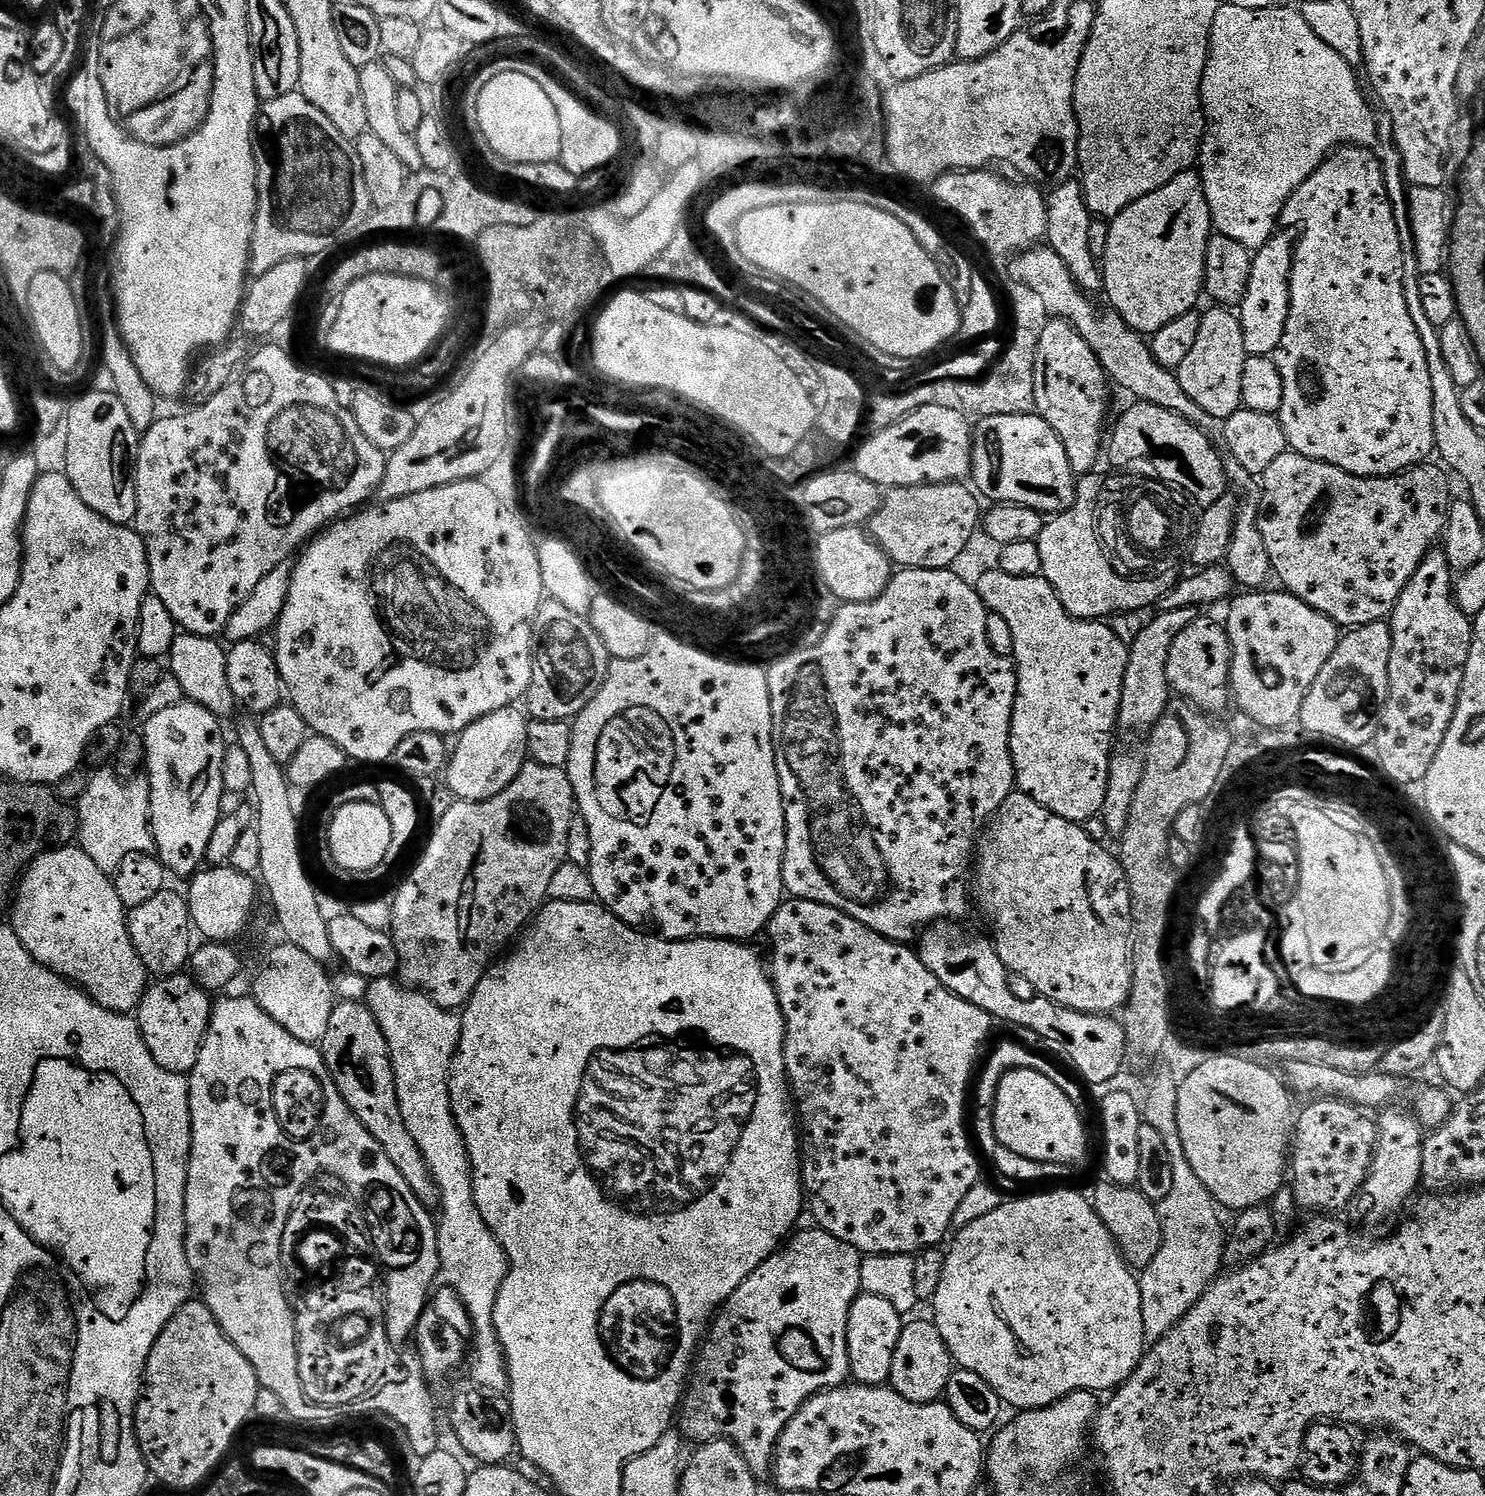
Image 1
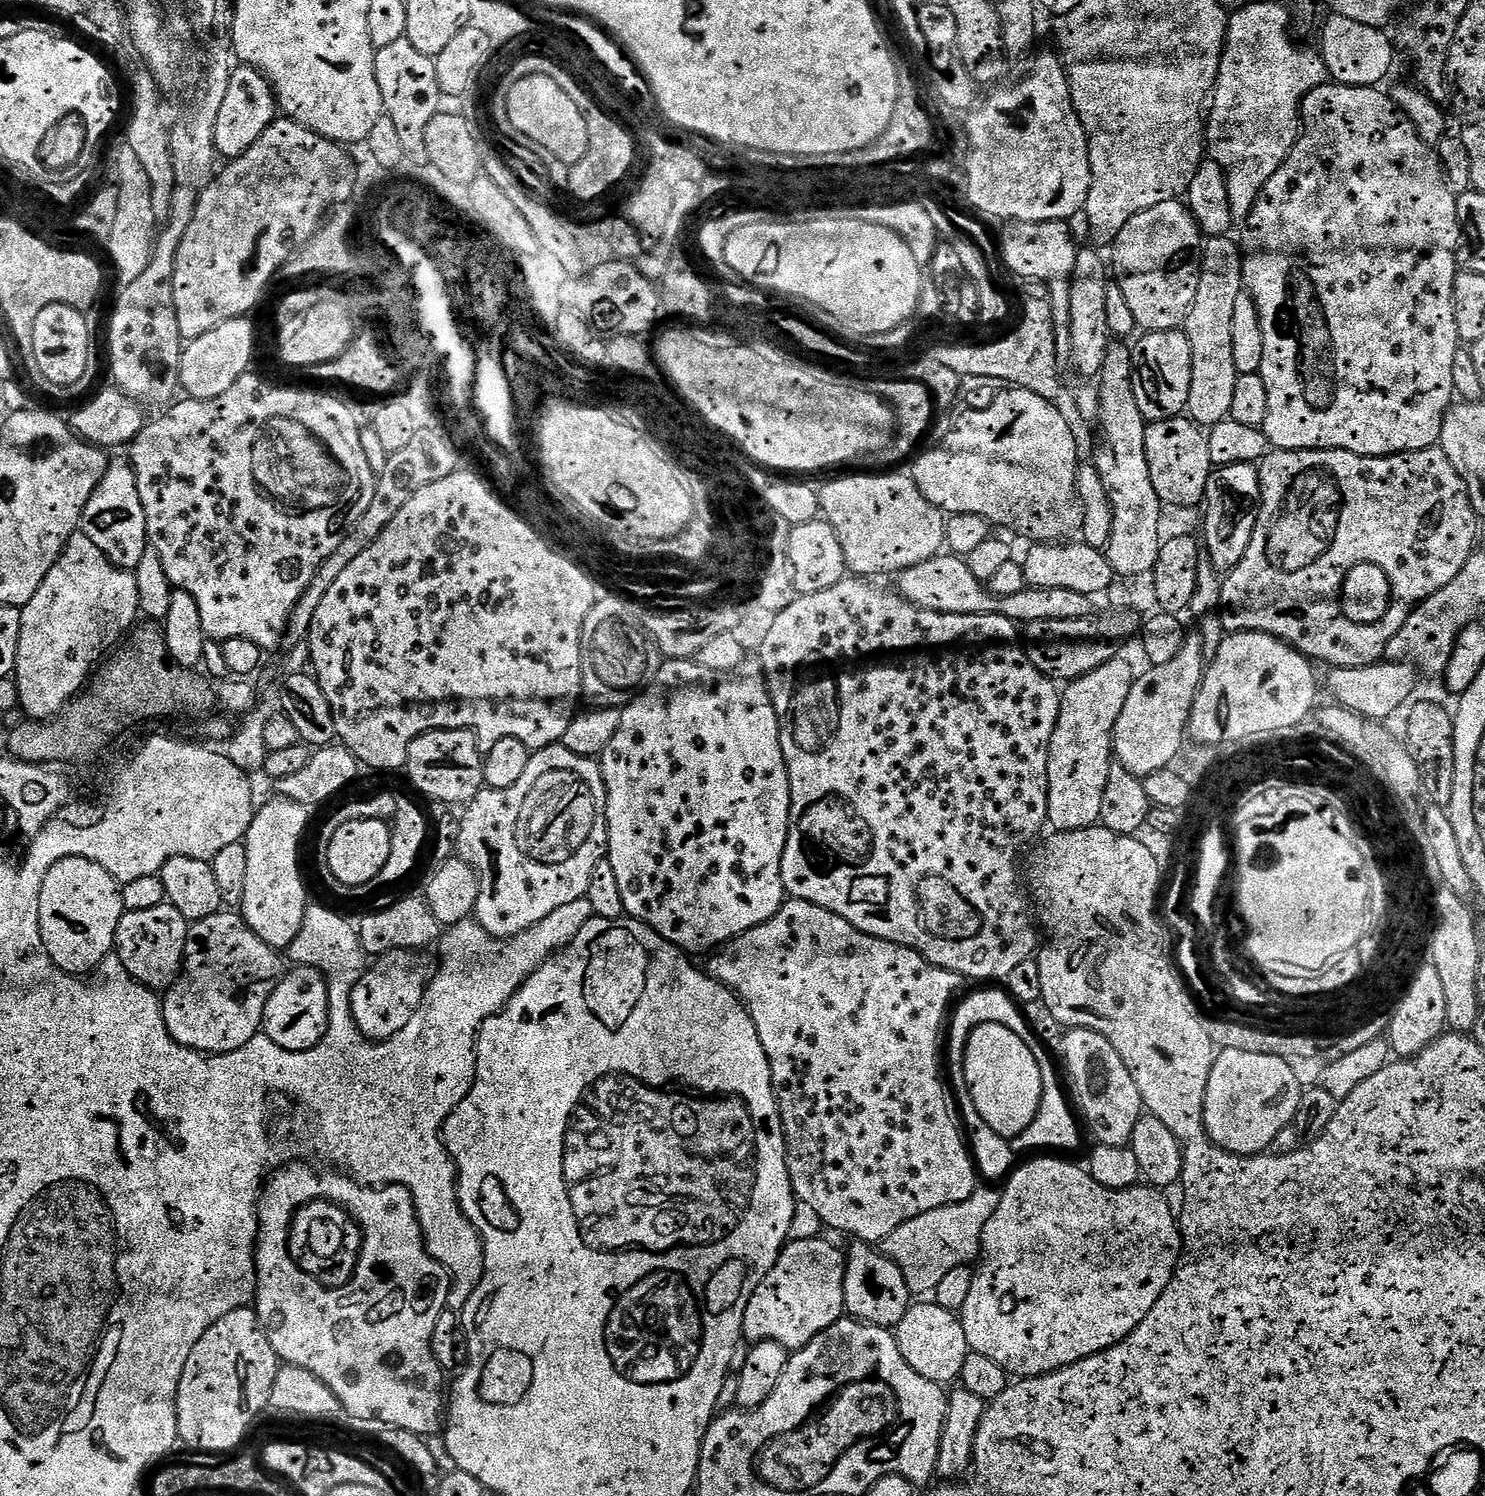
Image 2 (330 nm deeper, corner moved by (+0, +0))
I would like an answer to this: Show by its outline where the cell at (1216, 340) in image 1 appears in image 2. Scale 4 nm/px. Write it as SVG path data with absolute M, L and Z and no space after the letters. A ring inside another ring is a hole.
M1231 235L1210 236L1203 241L1200 257L1200 277L1198 290L1194 294L1192 308L1188 311L1188 319L1184 321L1182 330L1187 334L1192 351L1192 377L1190 378L1190 398L1186 409L1187 415L1197 425L1211 426L1229 419L1230 402L1234 398L1234 382L1236 367L1234 366L1234 349L1230 343L1230 326L1234 315L1234 305L1238 294L1245 291L1244 261L1239 243L1232 241Z

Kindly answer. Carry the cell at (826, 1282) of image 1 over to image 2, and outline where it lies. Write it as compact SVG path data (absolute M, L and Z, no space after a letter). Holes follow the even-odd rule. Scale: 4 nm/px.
M825 1238L793 1240L785 1244L778 1262L762 1278L744 1311L743 1339L773 1340L783 1348L804 1348L818 1334L837 1324L845 1315L844 1269L846 1256Z

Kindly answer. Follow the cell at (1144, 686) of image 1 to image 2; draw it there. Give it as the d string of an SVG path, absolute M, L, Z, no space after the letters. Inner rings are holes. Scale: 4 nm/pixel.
M1225 464L1217 467L1208 480L1202 511L1204 511L1203 547L1217 571L1221 574L1227 574L1238 566L1238 562L1242 562L1242 558L1250 546L1250 538L1254 538L1254 530L1260 517L1259 467L1256 464Z

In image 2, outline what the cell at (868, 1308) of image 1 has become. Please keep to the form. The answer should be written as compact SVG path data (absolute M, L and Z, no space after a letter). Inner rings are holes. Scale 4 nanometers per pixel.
M856 1242L851 1245L852 1249L846 1252L846 1267L844 1269L844 1310L853 1320L860 1320L863 1324L873 1324L879 1328L895 1329L898 1322L908 1313L908 1309L914 1300L914 1293L908 1289L906 1278L902 1270L884 1255L883 1251L877 1250L873 1245Z

